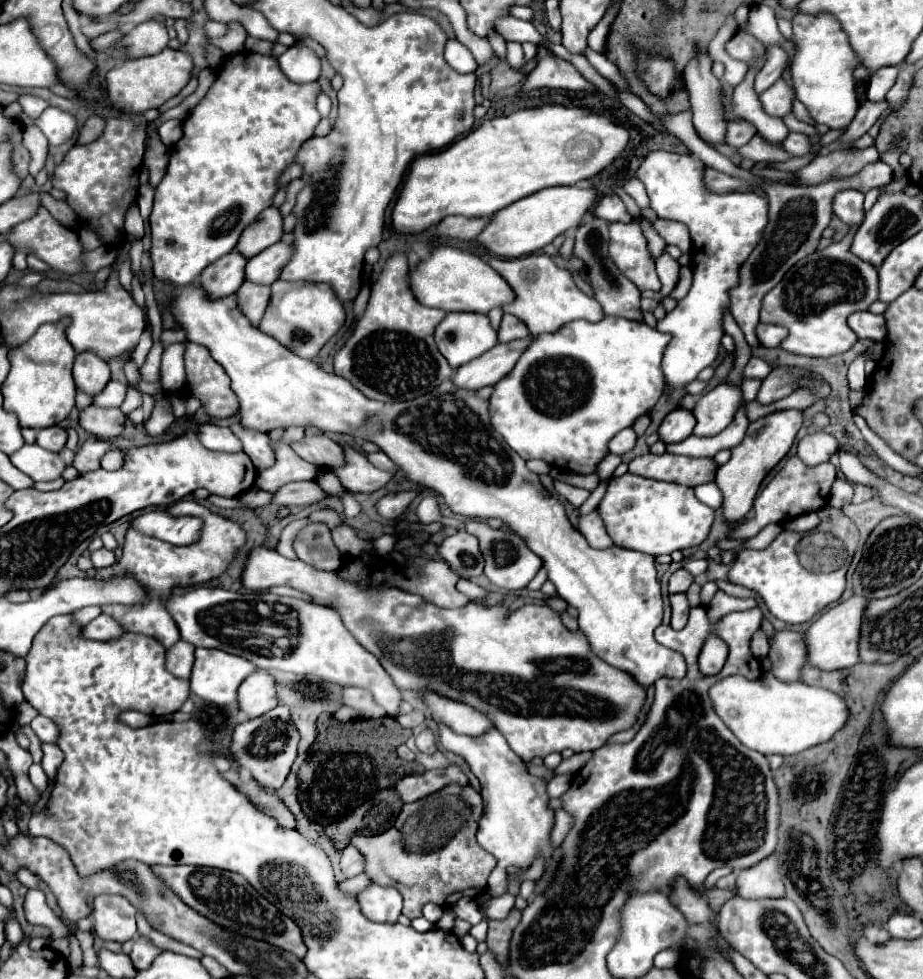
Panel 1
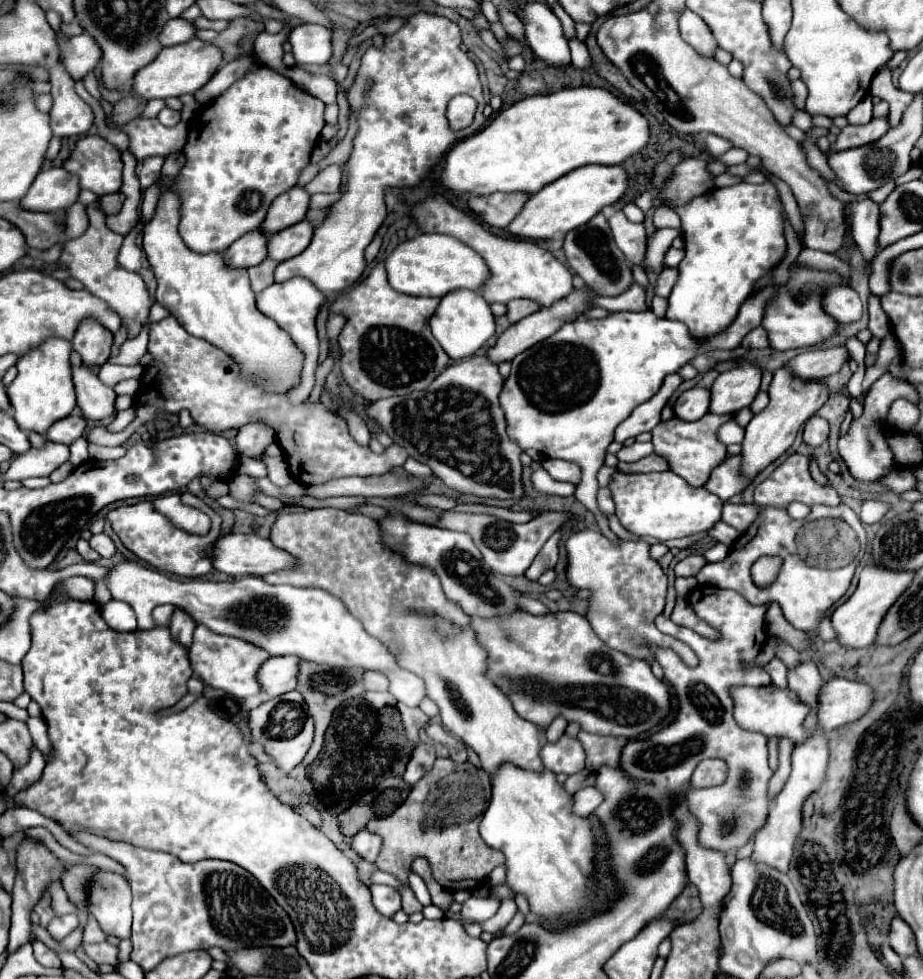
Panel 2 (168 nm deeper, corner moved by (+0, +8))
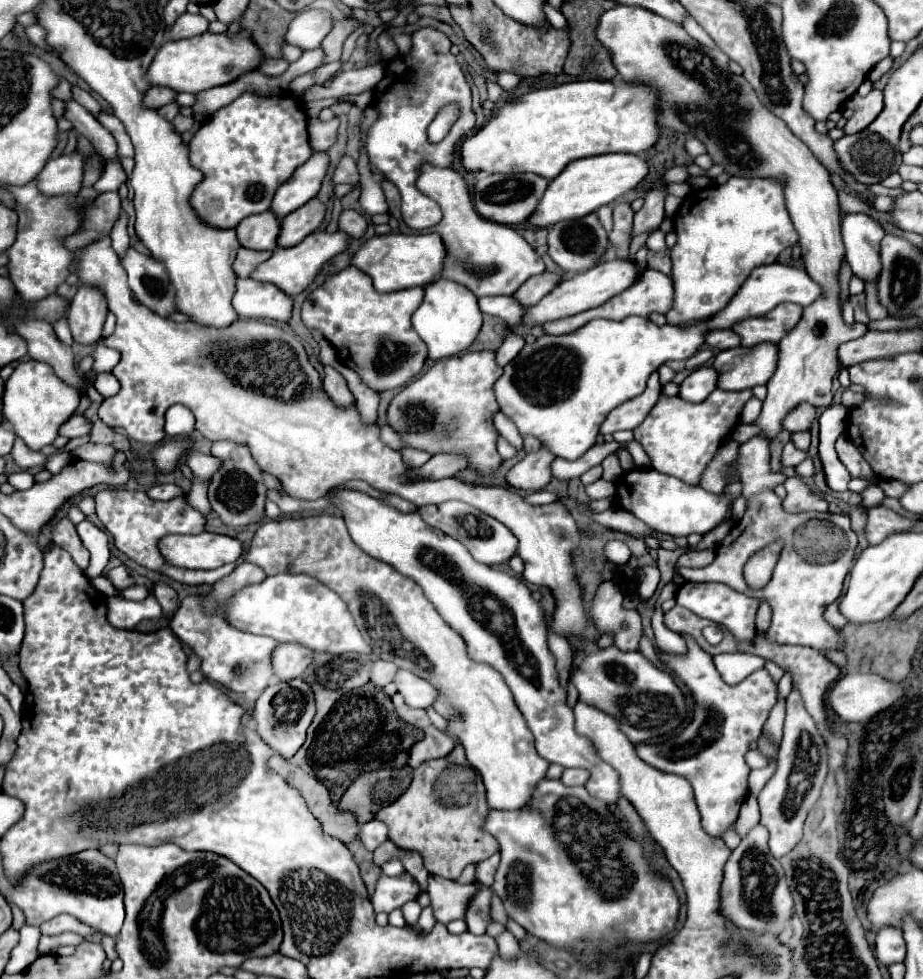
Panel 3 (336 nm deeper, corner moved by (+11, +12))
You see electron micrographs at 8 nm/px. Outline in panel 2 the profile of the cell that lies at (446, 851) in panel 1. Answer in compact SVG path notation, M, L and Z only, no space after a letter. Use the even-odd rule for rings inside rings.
M438 757L434 767L412 785L410 795L392 815L374 819L366 825L368 831L378 833L384 839L382 853L376 859L378 869L396 875L406 885L400 891L402 905L414 905L414 901L418 901L408 885L410 863L416 857L426 857L430 861L434 879L446 891L454 891L458 887L472 889L480 885L494 867L504 865L504 853L488 847L478 833L478 825L490 805L490 797L492 783L484 769L476 769L470 761L456 763L452 759Z

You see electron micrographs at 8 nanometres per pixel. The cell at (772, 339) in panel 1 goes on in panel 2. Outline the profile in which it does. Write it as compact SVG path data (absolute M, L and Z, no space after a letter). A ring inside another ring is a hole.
M758 327L758 329L750 331L750 333L742 339L740 347L744 347L744 349L764 349L764 347L768 347L766 331L764 331L762 327Z

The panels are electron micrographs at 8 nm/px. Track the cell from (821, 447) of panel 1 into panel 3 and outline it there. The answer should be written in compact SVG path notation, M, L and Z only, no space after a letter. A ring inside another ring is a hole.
M803 403L799 405L797 409L793 409L785 421L783 421L783 427L791 433L797 433L797 431L809 431L811 429L811 423L815 421L815 407L809 405L809 403Z

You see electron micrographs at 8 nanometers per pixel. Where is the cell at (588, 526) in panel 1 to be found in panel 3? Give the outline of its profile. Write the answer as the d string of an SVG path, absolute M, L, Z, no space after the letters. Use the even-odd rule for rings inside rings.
M599 479L599 481L591 483L591 485L587 485L585 491L587 491L587 495L591 499L603 499L603 497L611 497L615 493L615 485L605 481L605 479Z

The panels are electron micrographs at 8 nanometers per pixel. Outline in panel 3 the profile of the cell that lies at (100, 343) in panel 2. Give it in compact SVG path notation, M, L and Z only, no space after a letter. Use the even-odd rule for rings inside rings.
M79 285L77 295L71 299L67 311L67 323L73 333L73 341L81 345L93 345L101 339L101 329L107 315L107 301L95 287Z

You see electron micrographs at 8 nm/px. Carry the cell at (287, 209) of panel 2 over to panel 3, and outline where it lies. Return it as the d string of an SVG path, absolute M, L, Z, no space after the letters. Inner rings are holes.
M313 153L307 163L303 163L289 181L285 181L271 201L271 213L275 213L279 219L289 215L291 211L303 207L309 199L313 199L321 187L321 179L327 171L327 155L325 153Z

